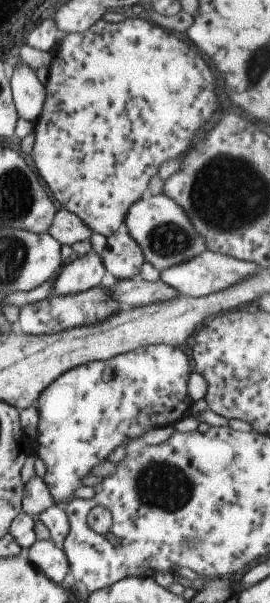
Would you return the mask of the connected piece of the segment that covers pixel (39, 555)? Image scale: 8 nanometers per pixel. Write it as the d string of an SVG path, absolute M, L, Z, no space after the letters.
M35 541L28 550L27 558L33 566L36 566L49 580L55 584L61 584L65 580L65 574L70 566L61 547L49 541Z

